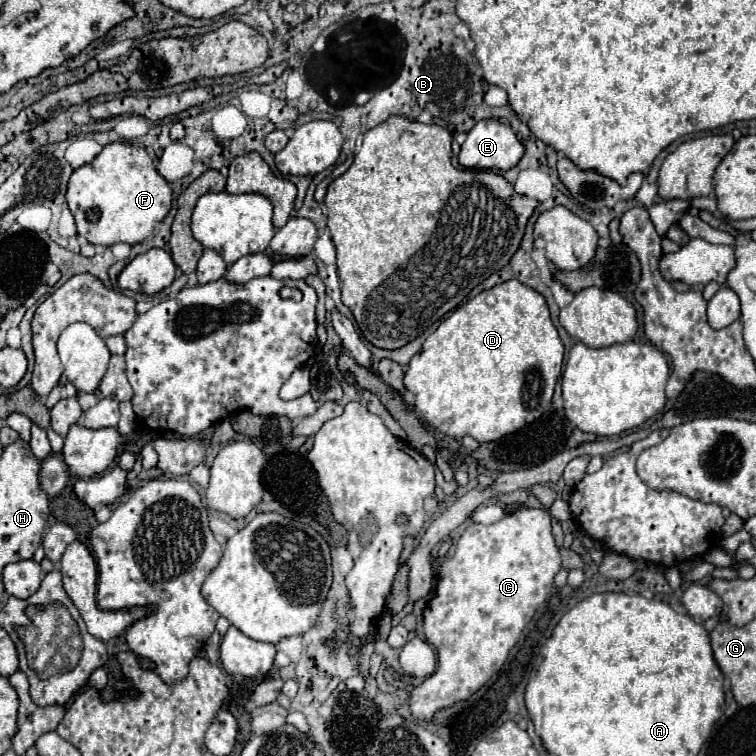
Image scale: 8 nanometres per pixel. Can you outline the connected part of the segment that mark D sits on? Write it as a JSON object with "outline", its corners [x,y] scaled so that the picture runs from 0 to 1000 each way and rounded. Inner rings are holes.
{"outline":[[[677,369],[632,388],[616,403],[601,409],[540,480],[534,512],[548,522],[548,536],[561,557],[579,573],[598,581],[622,575],[635,586],[646,586],[683,573],[728,541],[745,476],[746,456],[728,425],[720,393]]]}

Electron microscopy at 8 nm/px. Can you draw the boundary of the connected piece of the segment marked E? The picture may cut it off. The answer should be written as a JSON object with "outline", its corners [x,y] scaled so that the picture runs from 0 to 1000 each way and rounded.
{"outline":[[[656,157],[632,160],[606,205],[606,216],[616,224],[672,226],[685,218],[693,205],[693,192],[683,184],[675,165]]]}

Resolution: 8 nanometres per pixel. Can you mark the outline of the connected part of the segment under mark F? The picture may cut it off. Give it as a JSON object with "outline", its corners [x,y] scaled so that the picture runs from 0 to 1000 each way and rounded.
{"outline":[[[156,187],[156,189],[143,189],[122,216],[103,221],[93,231],[87,269],[101,290],[103,311],[111,313],[116,321],[146,327],[161,319],[169,324],[180,324],[190,319],[204,306],[206,295],[212,295],[222,284],[228,274],[228,250],[222,239],[209,231],[201,208],[193,202],[188,192],[172,192]]]}

